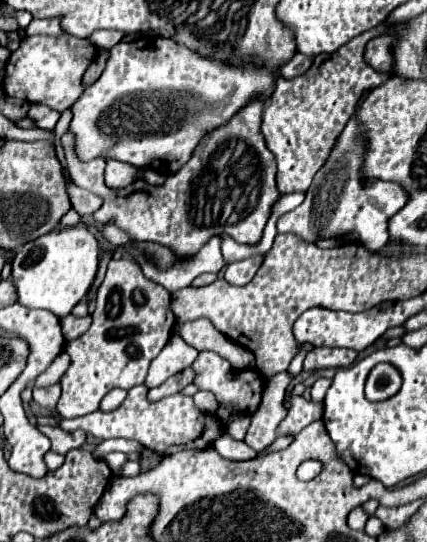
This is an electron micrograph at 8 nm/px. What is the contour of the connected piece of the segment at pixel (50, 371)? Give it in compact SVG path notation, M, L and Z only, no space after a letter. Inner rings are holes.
M63 351L59 353L59 357L55 357L55 361L35 379L35 385L37 387L47 387L47 385L53 385L53 383L59 383L59 379L63 377L63 373L67 371L69 367L69 355Z

